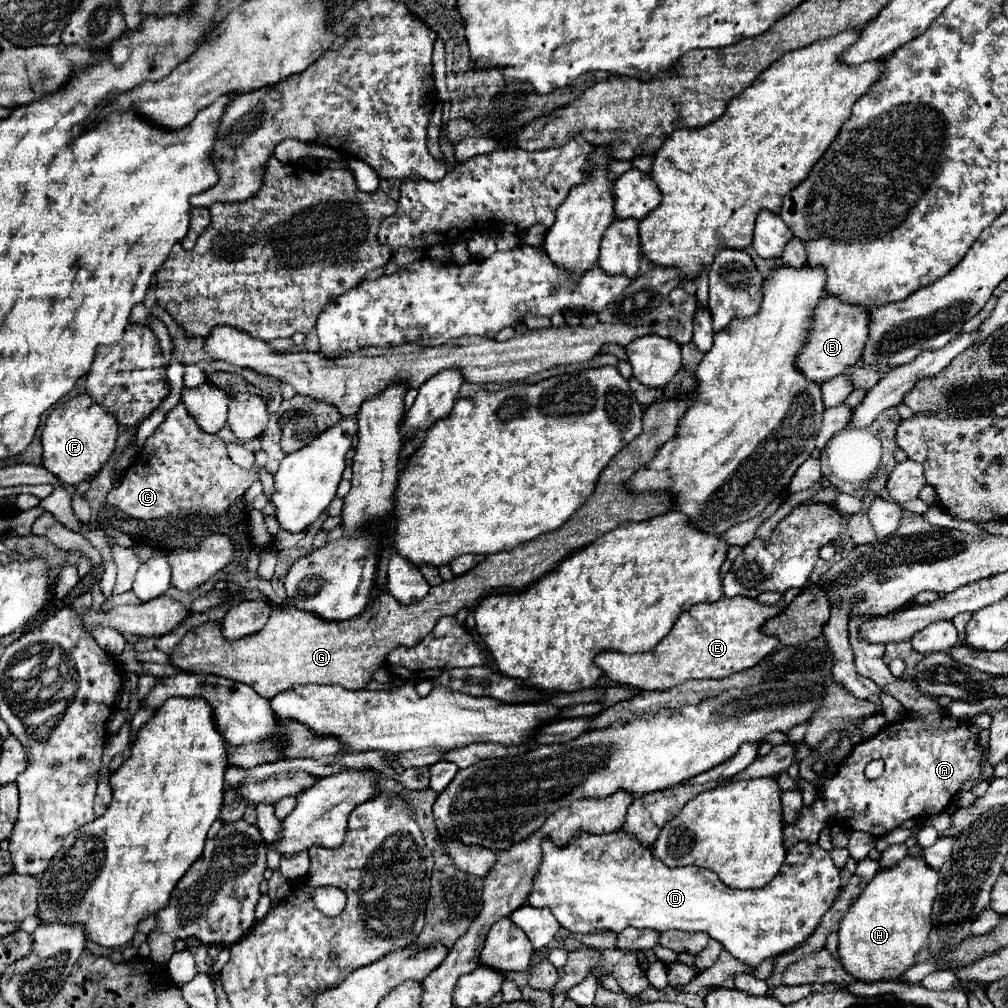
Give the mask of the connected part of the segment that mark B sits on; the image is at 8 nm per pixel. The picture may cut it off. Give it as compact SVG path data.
M825 296L815 308L815 328L811 330L807 344L801 348L801 354L797 356L797 366L809 380L815 382L825 382L839 376L861 360L863 348L869 340L869 324L871 314L867 306L849 304L837 296Z

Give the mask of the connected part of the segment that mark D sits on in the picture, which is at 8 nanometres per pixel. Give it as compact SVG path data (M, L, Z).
M615 830L611 834L579 832L575 840L565 846L557 846L549 836L545 836L545 840L541 842L541 850L543 858L539 872L533 878L529 904L535 908L551 908L563 928L581 934L593 934L601 930L621 932L627 926L653 928L657 932L707 932L713 940L721 942L725 950L729 950L735 958L747 962L749 966L759 966L765 958L779 956L803 944L817 928L821 916L829 910L831 902L839 896L841 890L841 870L833 864L827 850L811 842L799 842L789 848L785 860L787 864L783 864L783 870L759 890L729 888L719 880L715 872L697 866L667 868L653 856L651 846L641 844L625 830Z

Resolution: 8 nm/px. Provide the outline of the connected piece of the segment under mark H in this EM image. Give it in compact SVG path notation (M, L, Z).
M921 852L879 870L839 924L839 956L843 968L865 982L905 974L905 970L917 962L923 944L927 944L937 882L937 872L927 866Z

